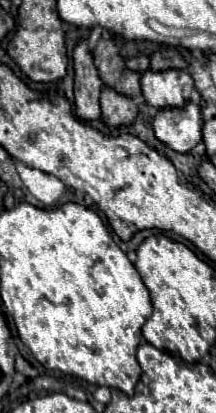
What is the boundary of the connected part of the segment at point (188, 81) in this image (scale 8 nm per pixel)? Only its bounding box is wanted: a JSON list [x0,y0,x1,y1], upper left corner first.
[142,70,194,108]

